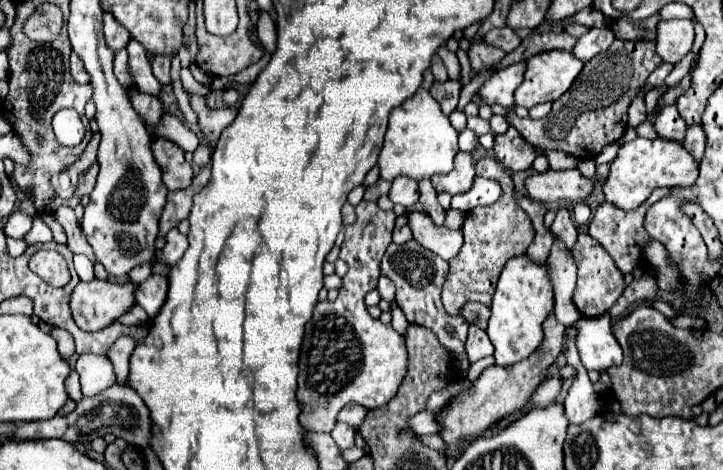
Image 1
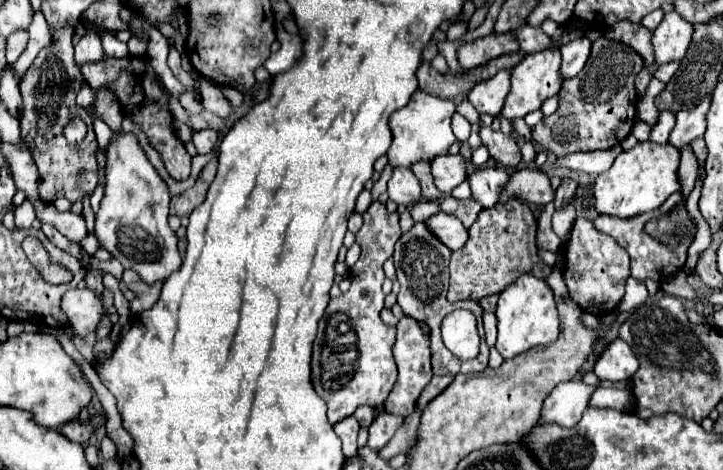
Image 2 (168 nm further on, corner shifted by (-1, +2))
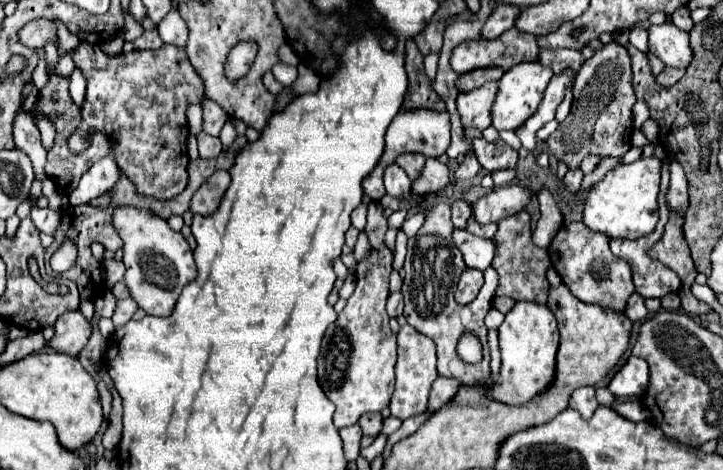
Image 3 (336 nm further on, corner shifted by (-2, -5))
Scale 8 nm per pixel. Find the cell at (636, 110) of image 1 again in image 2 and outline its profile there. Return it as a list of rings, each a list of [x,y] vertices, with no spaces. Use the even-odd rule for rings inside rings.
[[[676,11],[664,15],[660,25],[652,33],[652,45],[654,45],[656,61],[636,77],[636,91],[640,97],[644,95],[646,85],[652,79],[652,73],[662,63],[676,61],[676,59],[682,59],[686,55],[690,39],[692,39],[692,31],[694,31],[692,23],[684,21]]]

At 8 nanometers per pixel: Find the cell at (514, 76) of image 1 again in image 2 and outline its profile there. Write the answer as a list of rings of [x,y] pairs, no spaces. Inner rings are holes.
[[[498,71],[492,79],[474,85],[466,93],[466,99],[476,107],[478,113],[488,113],[496,117],[500,113],[500,107],[504,105],[508,87],[510,87],[510,71]]]

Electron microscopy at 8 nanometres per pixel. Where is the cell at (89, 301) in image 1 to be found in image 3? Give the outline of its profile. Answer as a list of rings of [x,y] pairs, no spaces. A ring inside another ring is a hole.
[[[69,310],[57,318],[57,332],[49,346],[69,356],[77,356],[81,348],[89,342],[91,324],[79,310]]]

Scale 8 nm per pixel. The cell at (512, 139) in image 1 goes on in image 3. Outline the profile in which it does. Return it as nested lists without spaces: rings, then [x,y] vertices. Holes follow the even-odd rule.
[[[475,138],[473,140],[473,152],[479,160],[479,164],[491,174],[497,170],[507,170],[507,168],[515,168],[517,166],[517,150],[513,150],[509,144],[505,144],[503,140],[495,140],[489,142],[485,138]]]

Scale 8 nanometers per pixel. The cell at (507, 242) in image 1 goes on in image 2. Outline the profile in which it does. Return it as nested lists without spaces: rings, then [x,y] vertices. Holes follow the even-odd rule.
[[[508,203],[508,207],[490,207],[484,209],[478,221],[470,227],[468,243],[452,253],[450,259],[450,289],[448,301],[476,299],[480,301],[486,295],[502,293],[512,285],[520,275],[530,273],[538,279],[548,277],[552,269],[538,257],[536,247],[536,219],[528,203]]]

